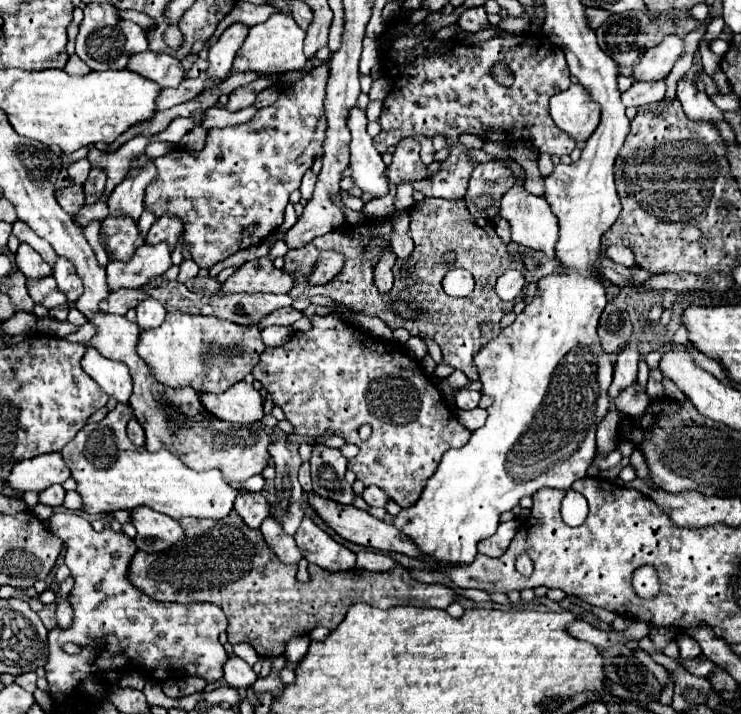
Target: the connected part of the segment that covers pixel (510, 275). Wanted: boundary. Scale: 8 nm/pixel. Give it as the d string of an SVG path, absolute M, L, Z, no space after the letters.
M517 270L505 272L503 278L497 280L497 296L501 300L517 298L521 294L521 290L523 290L523 282L525 282L525 278L523 278L521 272L517 272Z

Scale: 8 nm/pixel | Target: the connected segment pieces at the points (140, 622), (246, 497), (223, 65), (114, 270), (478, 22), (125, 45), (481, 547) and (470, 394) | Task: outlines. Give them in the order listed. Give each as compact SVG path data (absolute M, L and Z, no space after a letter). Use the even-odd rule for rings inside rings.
M59 510L51 514L49 526L51 532L65 542L65 564L75 580L69 594L75 614L73 624L67 630L55 628L49 632L49 660L45 672L51 692L75 694L75 686L81 680L97 678L97 674L103 678L101 682L109 684L119 672L119 664L113 660L115 646L127 654L133 670L153 672L149 680L165 682L193 674L215 682L223 676L223 664L229 656L219 642L219 634L227 628L227 616L219 606L209 602L155 602L133 590L127 580L127 566L137 546L125 534L117 534L111 528L95 532L89 520ZM65 642L79 644L81 652L65 654L61 648Z
M247 492L237 498L235 510L251 530L257 530L261 522L269 516L269 502L257 492Z
M231 24L221 38L217 40L217 44L213 44L209 48L209 68L205 70L209 80L207 80L207 88L205 90L213 90L215 86L219 86L231 72L233 66L233 58L237 54L237 50L241 48L245 36L247 36L249 26L245 24Z
M143 244L137 248L135 256L129 262L111 260L107 264L107 284L109 290L121 290L121 288L137 288L145 286L151 278L161 276L171 268L171 250L167 244Z
M469 8L461 14L459 22L457 22L463 30L467 32L477 32L483 28L489 28L489 20L487 20L487 12L485 8Z
M87 4L83 10L85 18L79 24L77 36L77 56L91 68L91 70L123 70L127 60L133 54L147 50L147 36L141 26L129 20L119 18L119 10L113 4Z
M517 520L501 522L499 528L497 528L497 532L495 532L493 536L483 538L483 540L477 544L479 554L493 556L493 558L495 558L495 556L501 556L501 554L509 548L509 544L511 544L515 532L517 532Z
M463 388L463 390L459 390L459 392L455 394L455 404L457 404L461 410L473 410L473 408L477 408L479 398L481 398L479 392L465 390L465 388Z

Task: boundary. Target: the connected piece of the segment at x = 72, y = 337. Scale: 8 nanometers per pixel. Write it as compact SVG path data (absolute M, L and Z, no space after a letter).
M86 322L83 324L77 332L72 333L68 336L66 336L64 339L70 342L88 342L95 334L97 333L97 330L93 324Z

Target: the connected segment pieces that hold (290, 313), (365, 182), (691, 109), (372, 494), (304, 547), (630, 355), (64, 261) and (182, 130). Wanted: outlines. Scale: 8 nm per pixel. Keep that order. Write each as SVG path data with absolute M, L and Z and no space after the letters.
M279 308L277 312L271 312L271 316L267 316L265 318L265 322L261 322L259 324L259 328L263 330L263 328L267 328L267 326L291 326L293 322L297 322L299 318L303 316L303 312L299 312L299 310L295 310L295 308Z
M353 108L353 112L349 114L349 130L353 134L353 138L351 138L351 162L349 162L349 166L353 170L353 174L351 174L353 184L357 188L361 188L363 192L371 194L373 198L385 196L389 192L389 182L383 174L385 172L385 162L381 160L381 154L373 148L373 140L367 134L367 116L357 108Z
M691 80L677 82L677 100L681 102L689 120L703 120L703 122L711 122L711 124L725 122L723 112L709 100L709 96L705 92L699 92L695 88L695 82L691 82Z
M367 486L361 496L363 496L363 500L369 506L381 506L381 508L385 508L387 502L389 502L389 496L381 488L377 488L377 486Z
M309 516L301 522L295 542L301 548L303 558L307 558L309 562L313 562L321 568L327 568L329 572L349 570L355 566L355 554L349 548L345 548L343 544L335 542Z
M623 348L617 356L613 370L613 384L609 388L611 398L617 398L625 388L637 382L637 366L639 366L639 352L631 348Z
M57 256L55 264L53 264L53 278L57 280L57 286L61 288L61 292L65 292L69 296L69 300L77 300L83 292L83 282L81 276L77 274L77 270L73 268L73 262L69 258Z
M193 117L175 118L175 120L169 124L169 128L167 128L167 130L163 130L163 132L159 132L155 138L157 138L157 140L161 140L161 142L177 144L177 142L181 142L183 134L187 134L189 130L192 130L194 125L195 120L193 120Z

